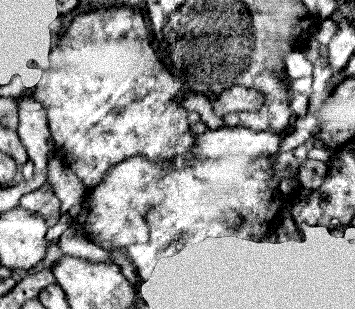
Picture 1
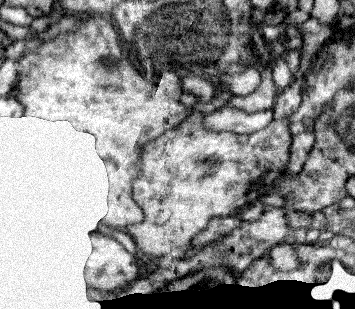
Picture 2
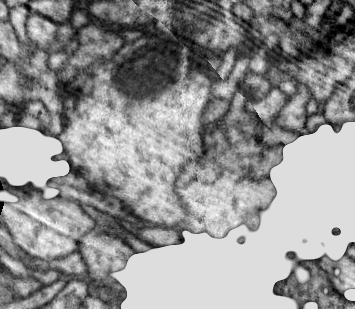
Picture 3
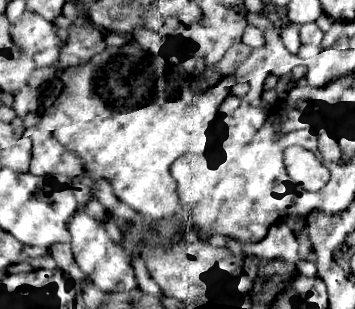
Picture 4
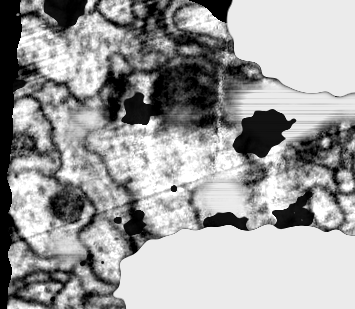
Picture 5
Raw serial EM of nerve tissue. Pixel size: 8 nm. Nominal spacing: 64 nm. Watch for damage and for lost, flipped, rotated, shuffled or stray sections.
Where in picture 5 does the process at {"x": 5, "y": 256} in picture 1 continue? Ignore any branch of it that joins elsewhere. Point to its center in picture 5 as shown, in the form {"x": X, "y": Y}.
{"x": 49, "y": 216}

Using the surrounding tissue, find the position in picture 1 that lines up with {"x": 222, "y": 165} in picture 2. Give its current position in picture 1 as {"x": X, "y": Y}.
{"x": 241, "y": 190}

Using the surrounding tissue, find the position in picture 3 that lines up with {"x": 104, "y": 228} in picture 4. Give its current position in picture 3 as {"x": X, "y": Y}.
{"x": 118, "y": 233}

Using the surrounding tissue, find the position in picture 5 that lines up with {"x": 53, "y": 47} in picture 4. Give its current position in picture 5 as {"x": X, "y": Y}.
{"x": 119, "y": 50}

